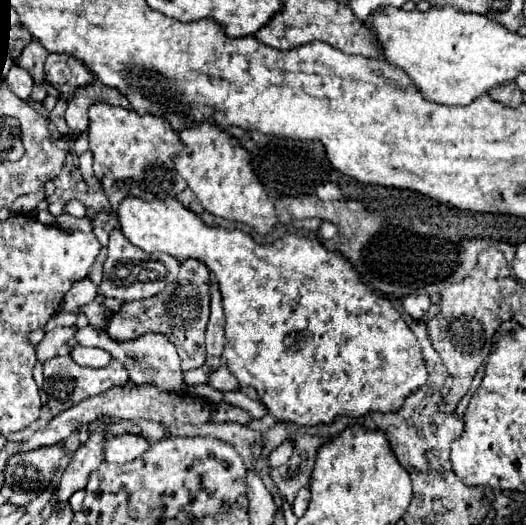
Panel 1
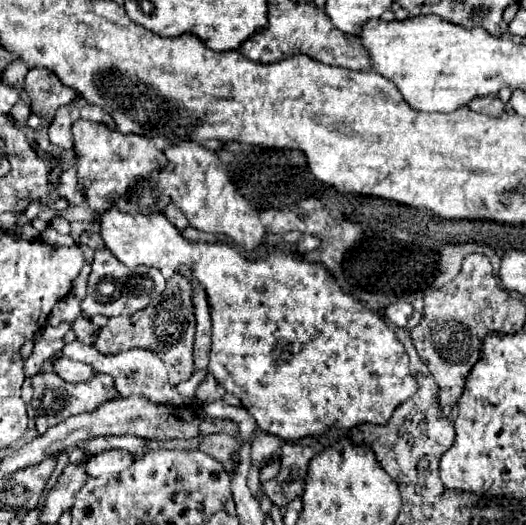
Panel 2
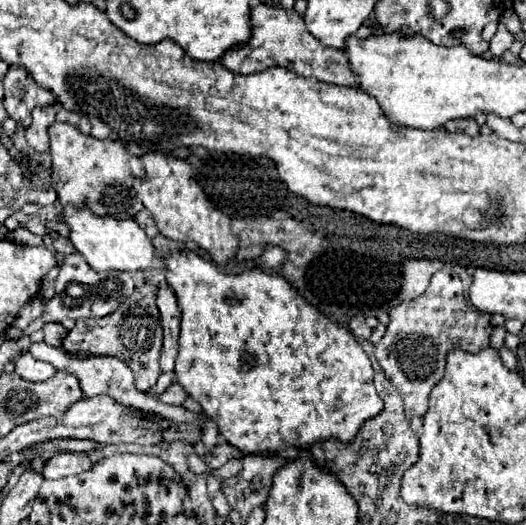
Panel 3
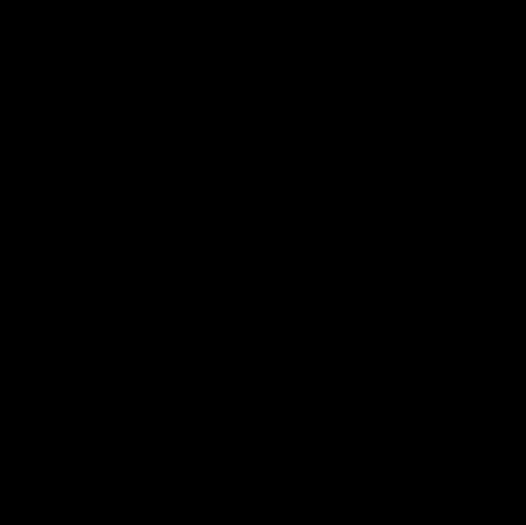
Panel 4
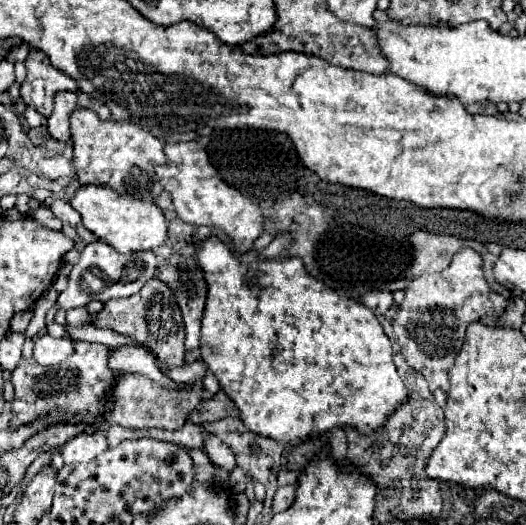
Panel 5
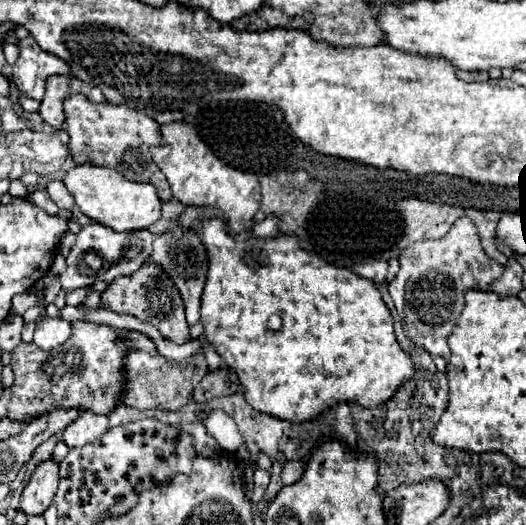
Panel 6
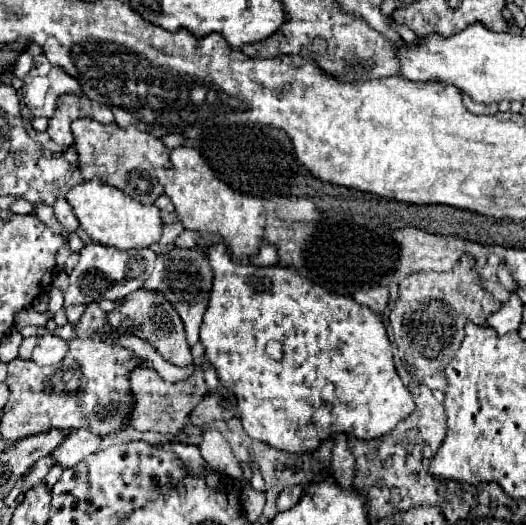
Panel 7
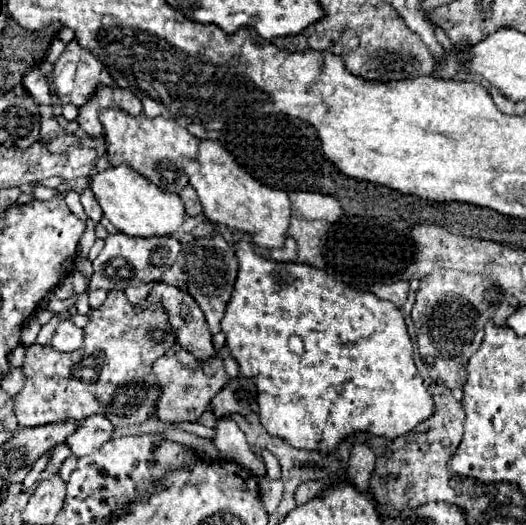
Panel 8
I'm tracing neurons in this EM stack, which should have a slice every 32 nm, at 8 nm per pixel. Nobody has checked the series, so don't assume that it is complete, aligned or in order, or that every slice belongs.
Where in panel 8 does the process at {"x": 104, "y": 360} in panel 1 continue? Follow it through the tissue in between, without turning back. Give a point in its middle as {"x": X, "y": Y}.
{"x": 67, "y": 337}

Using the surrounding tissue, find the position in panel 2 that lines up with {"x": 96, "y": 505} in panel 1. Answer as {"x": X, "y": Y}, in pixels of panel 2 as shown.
{"x": 86, "y": 520}

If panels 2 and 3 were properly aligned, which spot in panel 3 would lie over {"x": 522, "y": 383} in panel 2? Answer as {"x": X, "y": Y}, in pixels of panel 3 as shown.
{"x": 486, "y": 402}

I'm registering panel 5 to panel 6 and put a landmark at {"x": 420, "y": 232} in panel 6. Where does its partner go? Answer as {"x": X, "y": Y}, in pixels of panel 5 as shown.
{"x": 423, "y": 263}

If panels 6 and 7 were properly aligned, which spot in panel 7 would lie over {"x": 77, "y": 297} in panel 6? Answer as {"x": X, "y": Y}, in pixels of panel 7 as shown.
{"x": 78, "y": 315}

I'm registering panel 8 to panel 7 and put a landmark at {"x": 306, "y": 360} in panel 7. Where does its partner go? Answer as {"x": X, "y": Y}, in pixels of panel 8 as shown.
{"x": 326, "y": 355}

